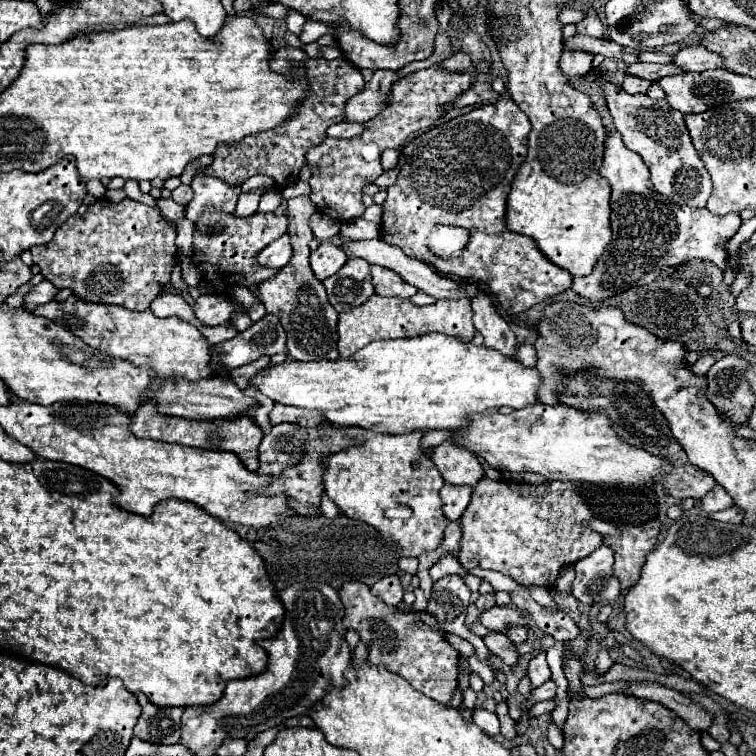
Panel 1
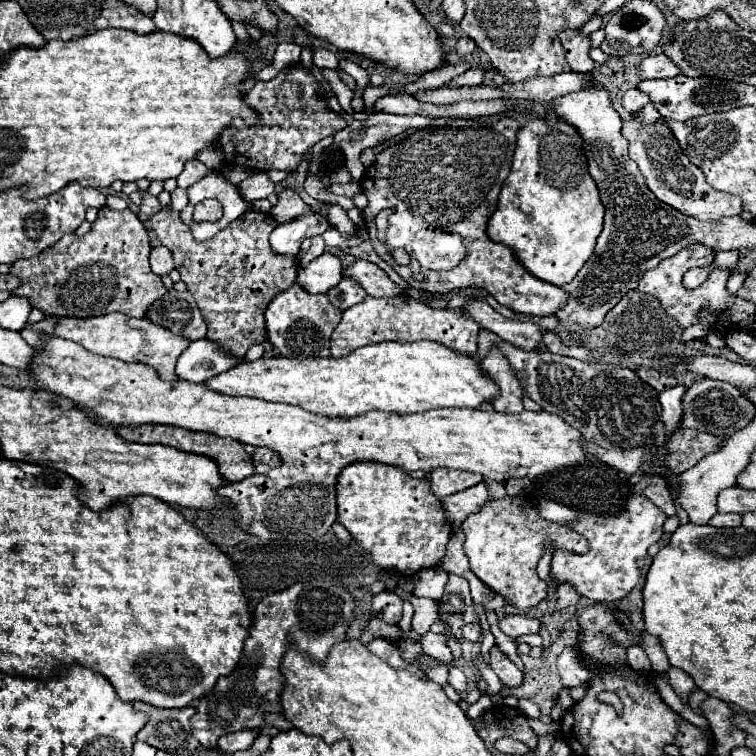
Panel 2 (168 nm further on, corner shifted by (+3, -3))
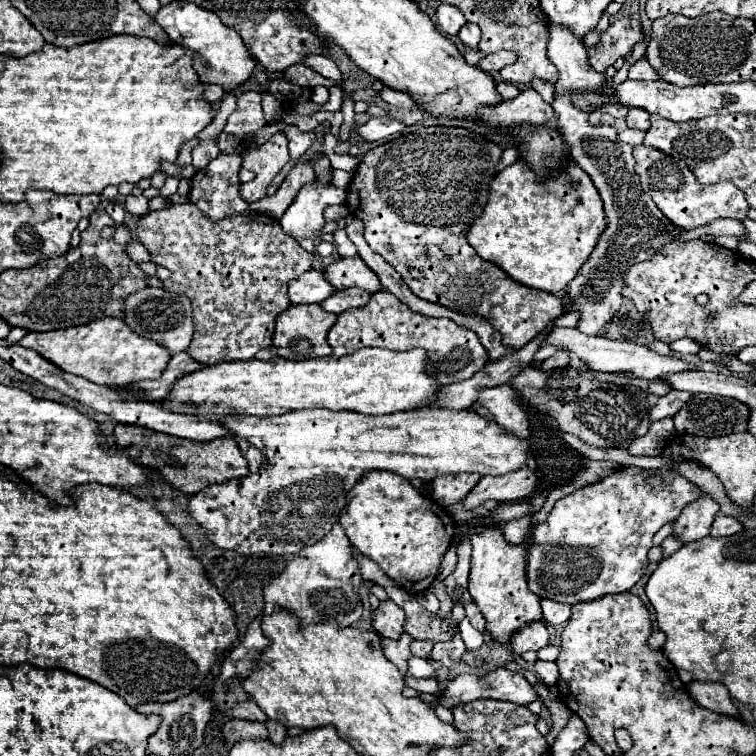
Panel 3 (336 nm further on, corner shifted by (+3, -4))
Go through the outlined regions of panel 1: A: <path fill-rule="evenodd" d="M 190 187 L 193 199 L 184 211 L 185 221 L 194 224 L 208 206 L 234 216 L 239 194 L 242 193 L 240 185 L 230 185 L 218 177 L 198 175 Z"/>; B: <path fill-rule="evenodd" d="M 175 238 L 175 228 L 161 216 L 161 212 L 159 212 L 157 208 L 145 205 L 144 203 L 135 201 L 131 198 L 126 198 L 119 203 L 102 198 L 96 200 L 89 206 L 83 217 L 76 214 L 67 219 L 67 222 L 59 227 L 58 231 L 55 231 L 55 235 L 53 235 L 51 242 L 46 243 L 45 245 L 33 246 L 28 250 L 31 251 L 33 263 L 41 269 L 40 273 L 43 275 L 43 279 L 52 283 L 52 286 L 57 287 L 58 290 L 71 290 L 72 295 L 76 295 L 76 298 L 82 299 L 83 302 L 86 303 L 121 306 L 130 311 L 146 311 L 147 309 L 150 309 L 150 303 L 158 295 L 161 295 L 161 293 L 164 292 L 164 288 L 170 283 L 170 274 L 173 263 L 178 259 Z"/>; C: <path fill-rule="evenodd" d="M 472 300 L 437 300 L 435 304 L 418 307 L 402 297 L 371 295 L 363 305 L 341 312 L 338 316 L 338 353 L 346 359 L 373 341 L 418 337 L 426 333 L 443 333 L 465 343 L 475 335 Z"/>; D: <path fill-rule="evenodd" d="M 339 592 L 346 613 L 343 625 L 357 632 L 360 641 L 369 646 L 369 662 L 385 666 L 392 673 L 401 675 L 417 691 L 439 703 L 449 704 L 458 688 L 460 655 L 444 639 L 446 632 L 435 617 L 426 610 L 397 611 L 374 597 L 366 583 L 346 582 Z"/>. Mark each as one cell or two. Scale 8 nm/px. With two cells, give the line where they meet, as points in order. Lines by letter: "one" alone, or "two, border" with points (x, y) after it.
A: one
B: one
C: one
D: one

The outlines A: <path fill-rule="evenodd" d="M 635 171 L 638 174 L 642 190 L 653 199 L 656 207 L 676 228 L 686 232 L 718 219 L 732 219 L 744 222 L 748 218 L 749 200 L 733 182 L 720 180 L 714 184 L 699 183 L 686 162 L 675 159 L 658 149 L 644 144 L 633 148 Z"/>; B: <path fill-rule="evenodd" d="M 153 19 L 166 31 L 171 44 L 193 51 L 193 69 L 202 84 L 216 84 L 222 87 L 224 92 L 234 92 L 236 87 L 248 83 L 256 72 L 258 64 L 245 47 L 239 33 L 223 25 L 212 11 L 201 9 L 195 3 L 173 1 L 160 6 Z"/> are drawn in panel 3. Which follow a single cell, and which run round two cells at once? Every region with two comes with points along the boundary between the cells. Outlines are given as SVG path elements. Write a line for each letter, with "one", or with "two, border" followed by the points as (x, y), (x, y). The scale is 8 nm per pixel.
A: one
B: one

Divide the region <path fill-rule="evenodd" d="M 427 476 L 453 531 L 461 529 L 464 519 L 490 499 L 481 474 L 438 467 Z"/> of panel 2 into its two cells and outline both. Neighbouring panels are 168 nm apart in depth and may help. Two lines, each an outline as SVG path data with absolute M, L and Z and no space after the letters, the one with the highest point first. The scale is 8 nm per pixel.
M438 467L427 474L432 491L436 497L443 499L461 490L467 490L483 482L483 476L467 470Z
M480 482L476 486L471 486L467 490L461 490L457 494L452 494L441 499L441 504L448 522L453 531L461 529L462 522L470 514L478 512L484 502L489 498L487 484Z

